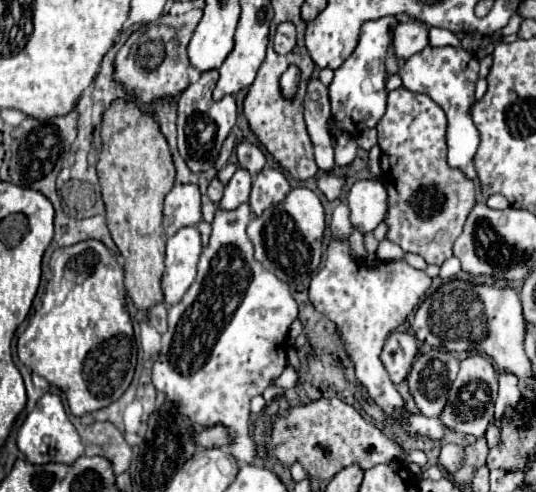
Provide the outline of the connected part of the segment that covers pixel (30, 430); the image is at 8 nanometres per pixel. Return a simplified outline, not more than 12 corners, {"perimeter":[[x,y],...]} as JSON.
{"perimeter":[[45,393],[17,431],[35,465],[83,455],[59,395]]}

